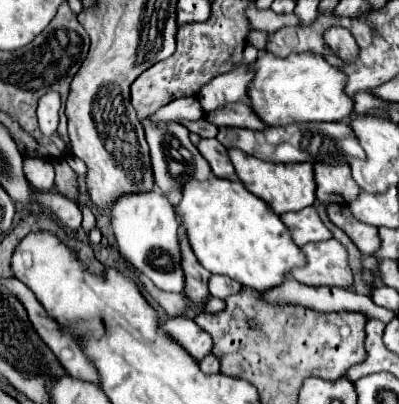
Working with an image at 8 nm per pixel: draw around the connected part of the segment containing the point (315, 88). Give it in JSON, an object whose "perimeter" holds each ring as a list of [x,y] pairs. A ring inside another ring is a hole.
{"perimeter":[[[312,51],[290,53],[288,57],[274,57],[270,53],[262,53],[258,61],[252,65],[256,71],[256,79],[250,85],[250,105],[268,125],[290,125],[290,123],[314,123],[314,121],[344,121],[354,113],[354,101],[346,95],[346,75],[338,67],[330,65],[322,55],[314,55]]]}

